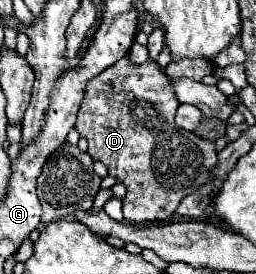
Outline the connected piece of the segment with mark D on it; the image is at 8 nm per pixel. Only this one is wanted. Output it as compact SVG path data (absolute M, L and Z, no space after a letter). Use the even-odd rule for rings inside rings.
M123 58L99 76L95 76L85 88L85 98L79 108L75 128L89 142L87 152L107 166L109 176L119 178L127 186L127 196L123 198L123 214L127 222L145 224L153 220L171 218L185 194L195 192L211 178L211 170L217 164L215 146L213 142L195 136L193 132L177 128L173 120L177 106L179 102L173 94L169 76L153 60L135 66L127 58Z

